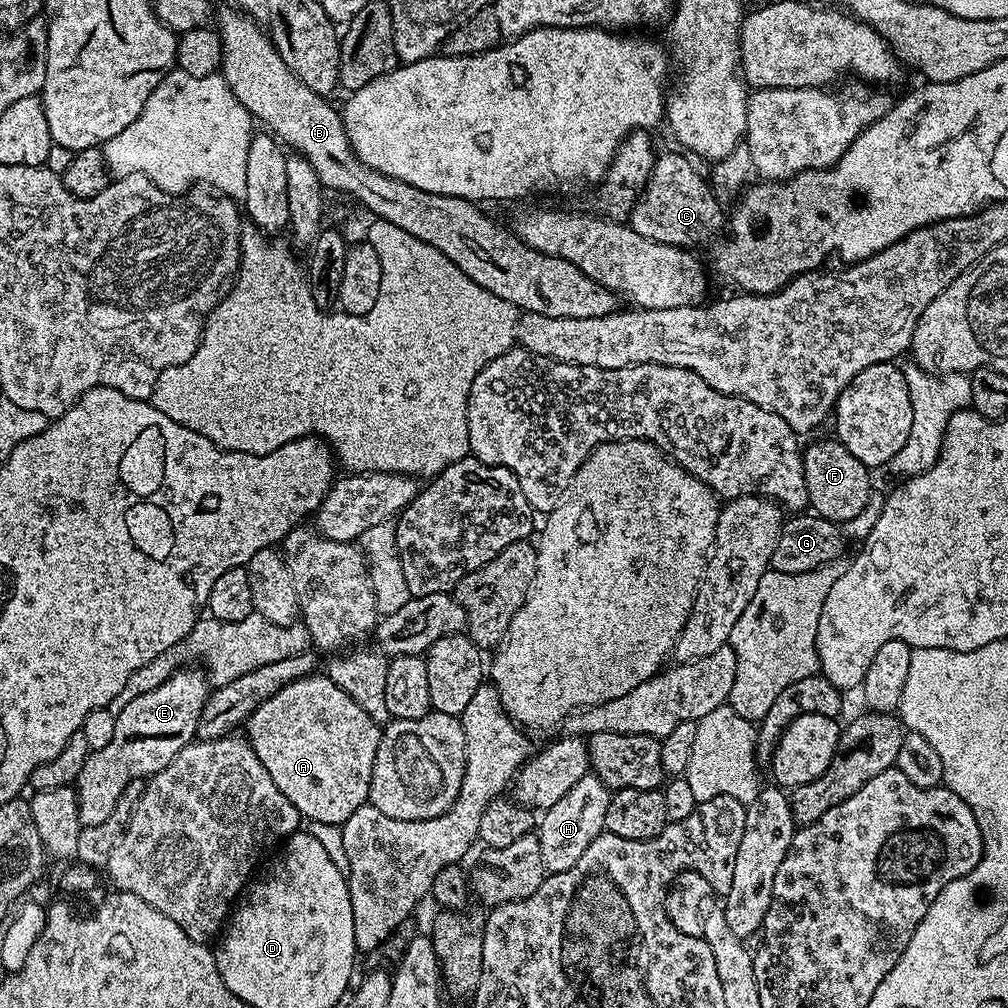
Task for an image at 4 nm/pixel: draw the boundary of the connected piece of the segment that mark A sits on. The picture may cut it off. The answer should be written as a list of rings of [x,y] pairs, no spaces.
[[[328,675],[303,676],[282,686],[282,690],[278,690],[278,694],[266,698],[266,702],[256,705],[255,710],[247,718],[247,728],[246,739],[251,744],[254,754],[258,754],[258,762],[262,762],[262,766],[266,766],[266,774],[270,774],[270,778],[274,778],[274,786],[278,786],[278,790],[282,790],[282,794],[286,794],[286,798],[290,798],[290,802],[299,810],[305,821],[342,826],[348,821],[350,814],[354,814],[354,810],[358,810],[363,804],[368,803],[370,778],[374,774],[374,758],[378,754],[382,728],[377,720],[370,718],[370,714],[366,714],[366,710],[362,710],[362,706],[358,706],[358,702],[354,702],[354,698],[350,698],[350,694],[346,694],[346,690],[342,690],[342,686],[334,683]]]

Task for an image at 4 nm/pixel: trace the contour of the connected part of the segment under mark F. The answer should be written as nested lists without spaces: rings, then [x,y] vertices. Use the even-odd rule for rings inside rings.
[[[835,438],[820,440],[817,444],[812,444],[803,449],[804,458],[804,481],[806,482],[806,494],[811,511],[820,516],[823,520],[830,520],[837,525],[844,526],[847,520],[856,520],[864,512],[864,507],[868,504],[868,499],[872,496],[872,476],[873,473],[846,446],[842,446]]]

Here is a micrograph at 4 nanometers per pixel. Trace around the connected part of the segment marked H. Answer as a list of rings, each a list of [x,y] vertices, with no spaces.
[[[589,774],[574,782],[574,786],[570,786],[570,790],[566,790],[566,794],[554,802],[554,806],[543,809],[538,820],[538,835],[545,873],[570,870],[570,866],[582,858],[586,846],[590,846],[590,842],[605,831],[606,810],[611,801],[612,792],[608,787],[598,777]]]

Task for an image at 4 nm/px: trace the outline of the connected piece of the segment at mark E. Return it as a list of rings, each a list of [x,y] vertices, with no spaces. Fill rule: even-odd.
[[[199,667],[177,670],[173,672],[162,686],[134,698],[116,716],[114,722],[114,738],[102,749],[93,751],[86,758],[86,766],[82,766],[82,774],[78,774],[76,797],[78,798],[78,818],[83,826],[98,826],[114,814],[114,806],[118,806],[118,798],[122,798],[122,790],[135,780],[147,781],[148,777],[158,774],[181,752],[187,744],[197,739],[196,727],[200,721],[200,711],[208,700],[210,681]]]

